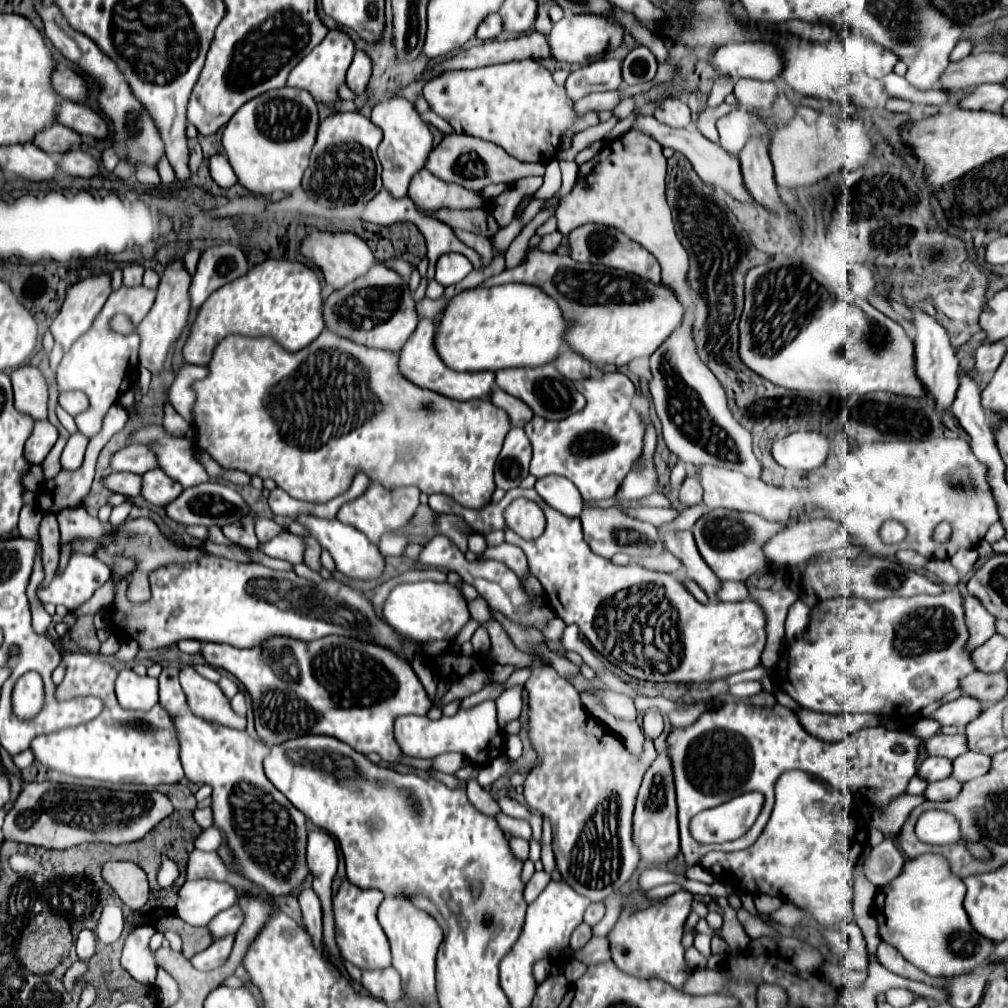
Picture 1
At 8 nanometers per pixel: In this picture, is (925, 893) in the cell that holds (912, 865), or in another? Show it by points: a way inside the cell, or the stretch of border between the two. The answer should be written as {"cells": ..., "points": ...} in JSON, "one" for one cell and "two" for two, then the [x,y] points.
{"cells":"one","points":[[921,879]]}

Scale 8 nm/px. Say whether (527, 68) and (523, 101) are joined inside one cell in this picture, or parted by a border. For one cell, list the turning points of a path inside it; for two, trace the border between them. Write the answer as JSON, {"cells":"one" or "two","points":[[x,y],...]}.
{"cells":"one","points":[[526,85]]}

